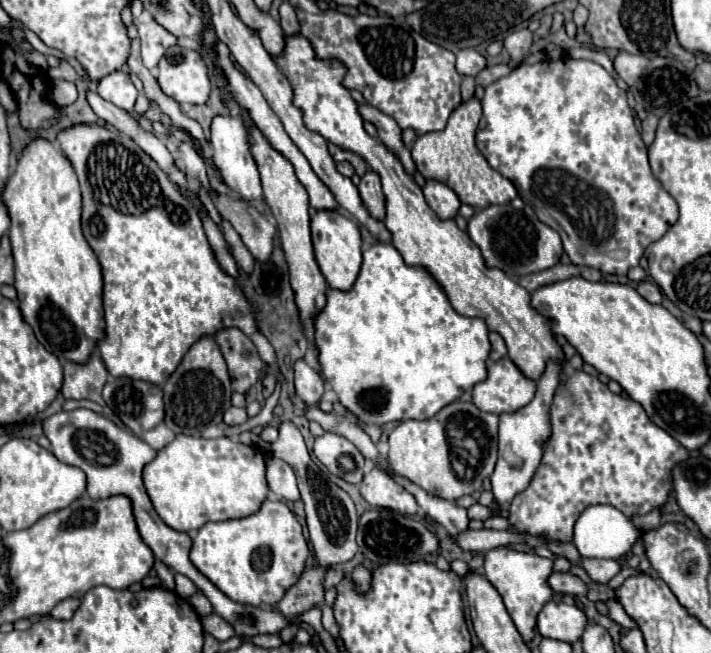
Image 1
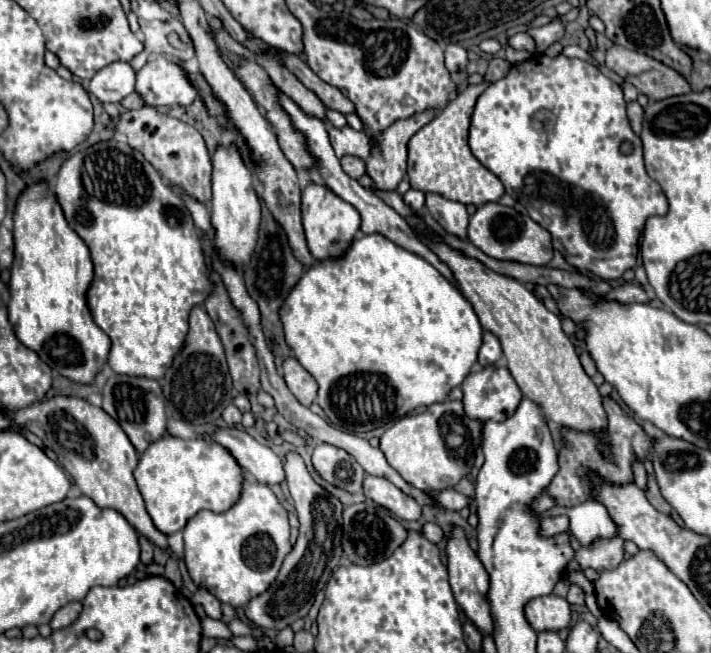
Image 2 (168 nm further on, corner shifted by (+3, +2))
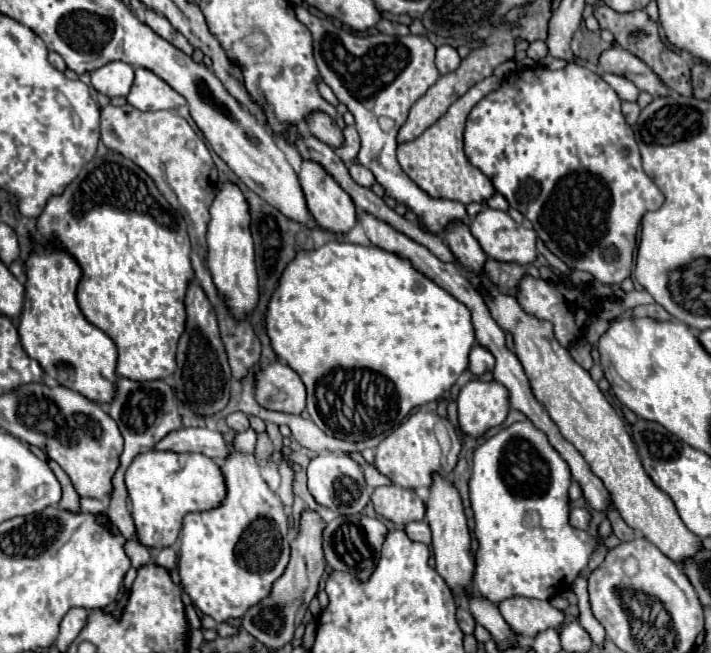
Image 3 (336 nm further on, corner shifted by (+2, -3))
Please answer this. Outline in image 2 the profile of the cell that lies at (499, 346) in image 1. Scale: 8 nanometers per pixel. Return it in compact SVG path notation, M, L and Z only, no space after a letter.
M491 332L483 334L483 346L479 350L479 364L481 366L489 366L495 364L501 358L501 344L497 340L497 336L493 336Z

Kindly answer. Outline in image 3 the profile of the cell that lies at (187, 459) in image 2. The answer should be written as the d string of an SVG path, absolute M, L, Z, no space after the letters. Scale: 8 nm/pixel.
M144 451L124 473L124 483L130 499L130 515L136 525L136 539L144 547L170 547L182 529L182 519L192 511L208 511L222 503L226 495L224 475L220 465L202 453L172 453Z

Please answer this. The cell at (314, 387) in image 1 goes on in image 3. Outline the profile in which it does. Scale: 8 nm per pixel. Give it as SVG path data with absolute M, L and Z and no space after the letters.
M274 361L256 373L254 397L260 407L270 411L300 415L306 409L304 383L282 361Z

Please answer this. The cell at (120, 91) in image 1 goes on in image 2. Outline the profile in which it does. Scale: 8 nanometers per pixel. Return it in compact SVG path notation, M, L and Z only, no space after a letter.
M113 62L109 66L105 66L103 70L99 70L89 84L89 92L97 96L99 102L121 102L125 96L129 96L135 90L135 72L127 62Z

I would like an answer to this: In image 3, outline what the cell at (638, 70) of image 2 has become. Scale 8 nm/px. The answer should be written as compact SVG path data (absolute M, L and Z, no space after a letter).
M610 47L600 55L600 69L606 73L614 73L620 77L626 77L628 81L632 81L640 91L648 91L650 95L666 95L668 89L662 85L662 81L654 75L654 71L640 61L638 57L634 57L632 53L628 53L622 47Z

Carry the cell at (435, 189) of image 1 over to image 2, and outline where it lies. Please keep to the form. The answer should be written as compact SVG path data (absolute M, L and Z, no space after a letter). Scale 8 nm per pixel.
M427 192L425 208L429 210L429 214L431 214L449 234L455 234L455 236L459 236L459 238L465 238L465 234L467 234L467 222L469 222L465 204L455 202L455 200L449 200L449 198L441 196L441 194Z

